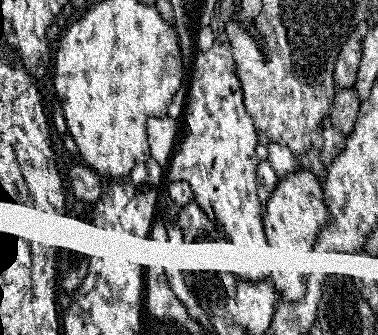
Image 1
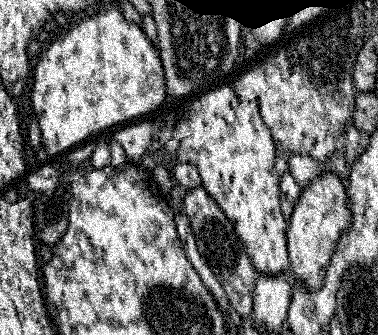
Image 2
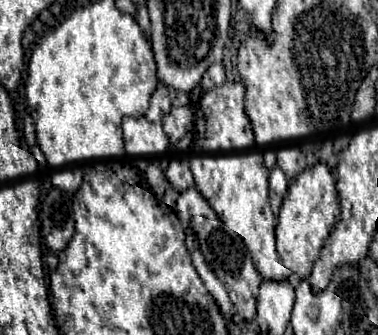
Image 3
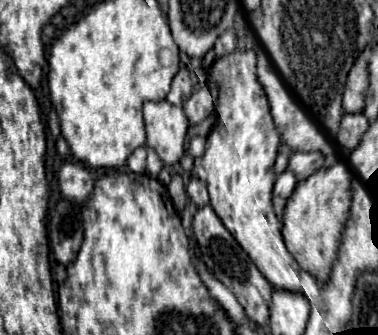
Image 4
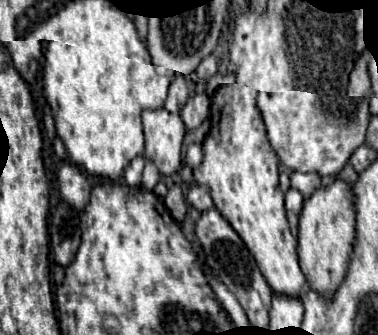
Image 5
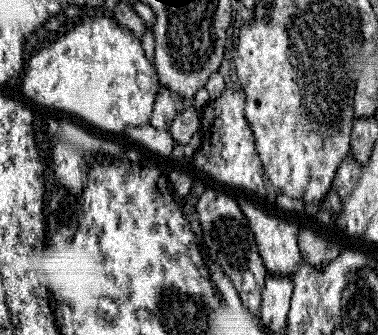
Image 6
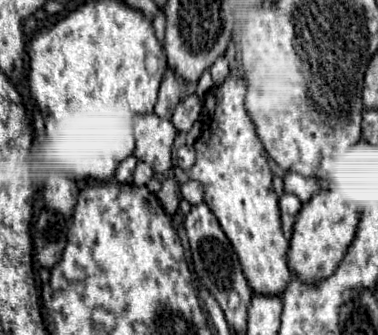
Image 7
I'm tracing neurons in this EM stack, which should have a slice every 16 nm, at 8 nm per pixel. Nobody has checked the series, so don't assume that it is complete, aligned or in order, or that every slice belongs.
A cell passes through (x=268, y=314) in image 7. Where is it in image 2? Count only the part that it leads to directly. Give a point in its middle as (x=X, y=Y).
(x=271, y=299)

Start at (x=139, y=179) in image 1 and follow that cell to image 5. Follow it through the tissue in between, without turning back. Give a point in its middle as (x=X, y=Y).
(x=134, y=173)

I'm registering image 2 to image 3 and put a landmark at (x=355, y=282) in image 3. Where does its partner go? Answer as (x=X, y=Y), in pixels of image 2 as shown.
(x=368, y=287)

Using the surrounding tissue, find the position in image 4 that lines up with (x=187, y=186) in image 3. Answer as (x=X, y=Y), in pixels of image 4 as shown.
(x=203, y=204)

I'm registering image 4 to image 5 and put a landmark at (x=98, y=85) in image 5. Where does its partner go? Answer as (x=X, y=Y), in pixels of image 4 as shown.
(x=101, y=83)

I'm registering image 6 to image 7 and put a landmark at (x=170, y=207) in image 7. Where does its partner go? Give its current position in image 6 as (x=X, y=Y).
(x=181, y=190)

